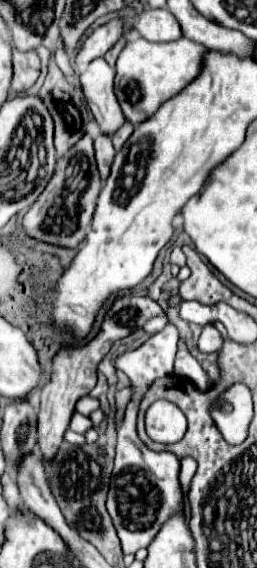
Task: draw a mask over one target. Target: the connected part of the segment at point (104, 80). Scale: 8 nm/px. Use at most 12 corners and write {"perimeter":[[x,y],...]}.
{"perimeter":[[105,59],[81,73],[83,93],[101,133],[113,135],[125,115]]}

